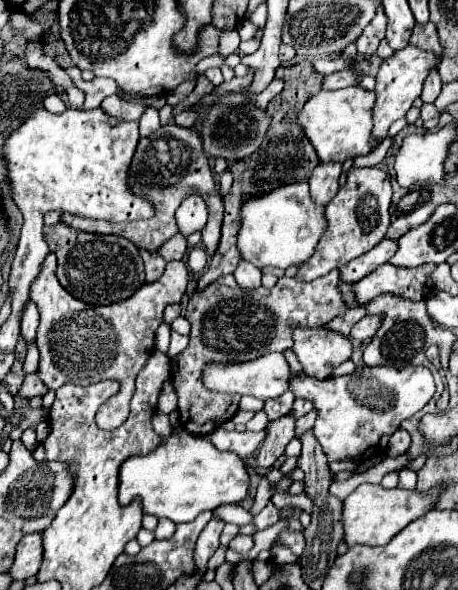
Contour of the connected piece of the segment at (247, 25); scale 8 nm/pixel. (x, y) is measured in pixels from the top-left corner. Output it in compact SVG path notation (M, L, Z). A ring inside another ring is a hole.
M249 19L243 20L243 22L237 27L240 38L243 41L253 38L257 30L258 27L255 26Z

